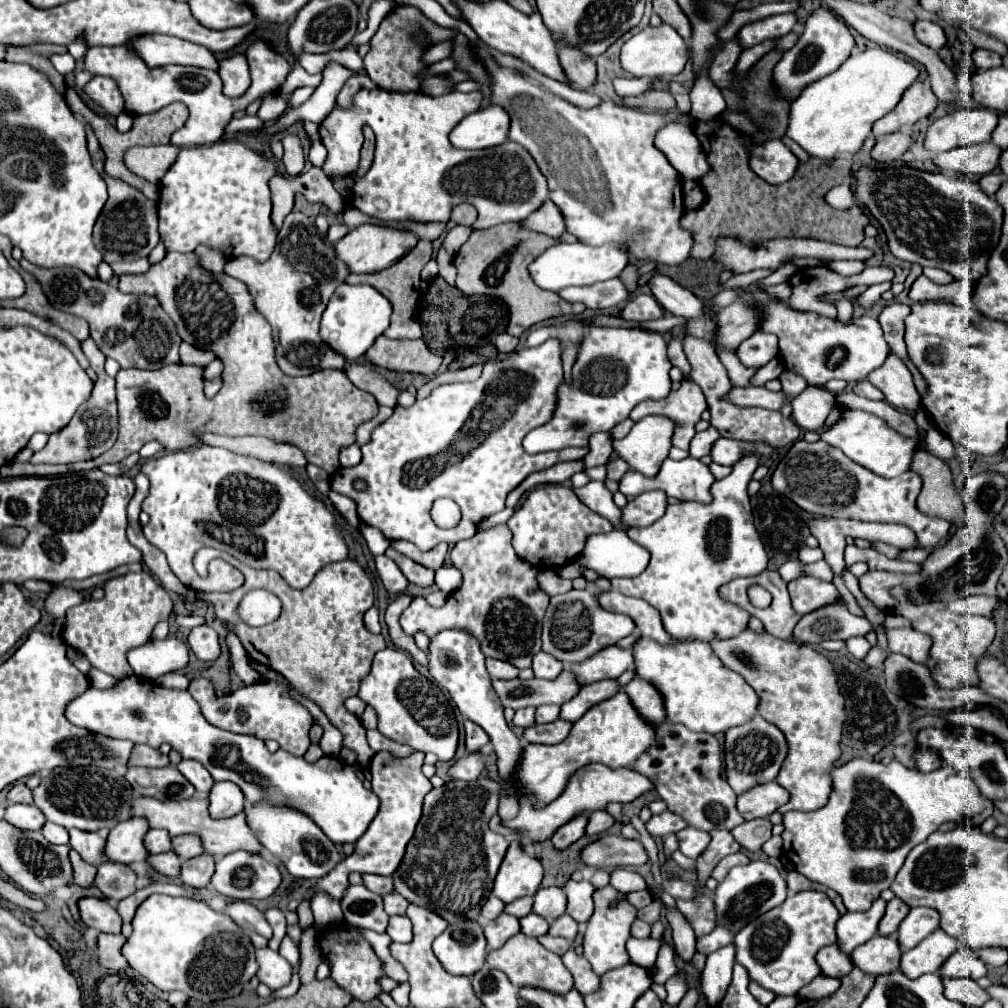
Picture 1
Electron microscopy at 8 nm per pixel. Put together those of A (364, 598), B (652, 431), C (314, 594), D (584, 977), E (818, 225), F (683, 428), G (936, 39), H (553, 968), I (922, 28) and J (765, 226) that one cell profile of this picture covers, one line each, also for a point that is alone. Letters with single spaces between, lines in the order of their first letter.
A C
B
D
E J
F
G I
H

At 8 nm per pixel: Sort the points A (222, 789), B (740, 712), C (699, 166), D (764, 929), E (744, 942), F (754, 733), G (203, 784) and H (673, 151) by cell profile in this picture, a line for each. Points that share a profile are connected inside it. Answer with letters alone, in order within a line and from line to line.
A
B
C H
D E
F
G

